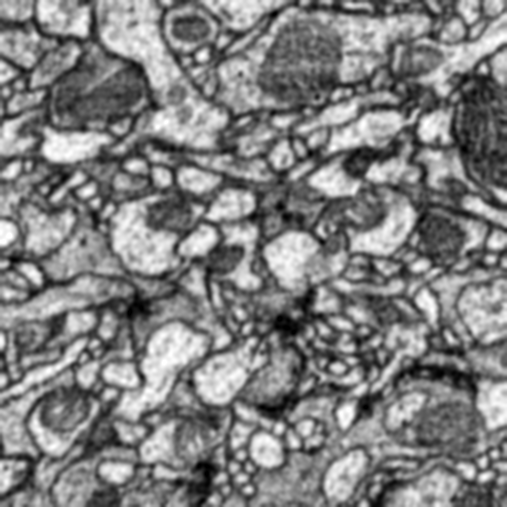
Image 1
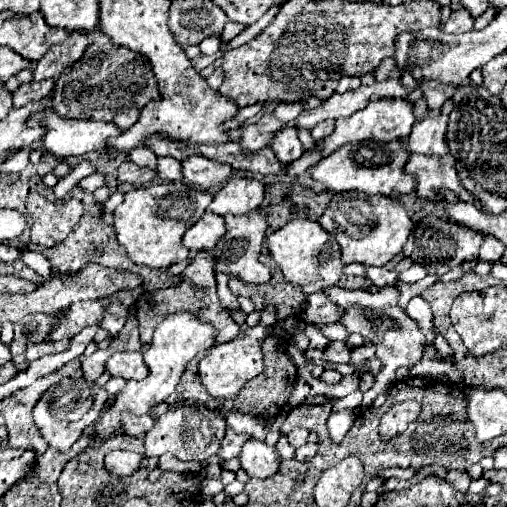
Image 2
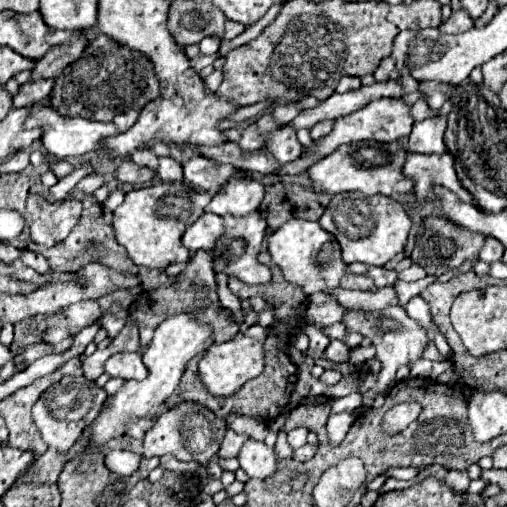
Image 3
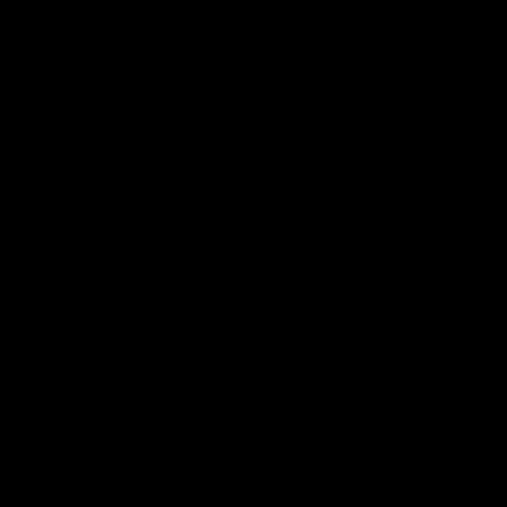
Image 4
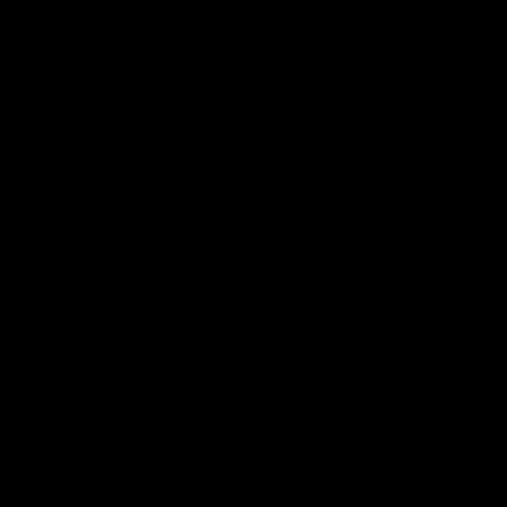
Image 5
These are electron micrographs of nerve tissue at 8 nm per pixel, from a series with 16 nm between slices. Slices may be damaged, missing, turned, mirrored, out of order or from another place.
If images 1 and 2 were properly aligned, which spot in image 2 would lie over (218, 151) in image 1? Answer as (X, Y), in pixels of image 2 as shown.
(225, 142)

